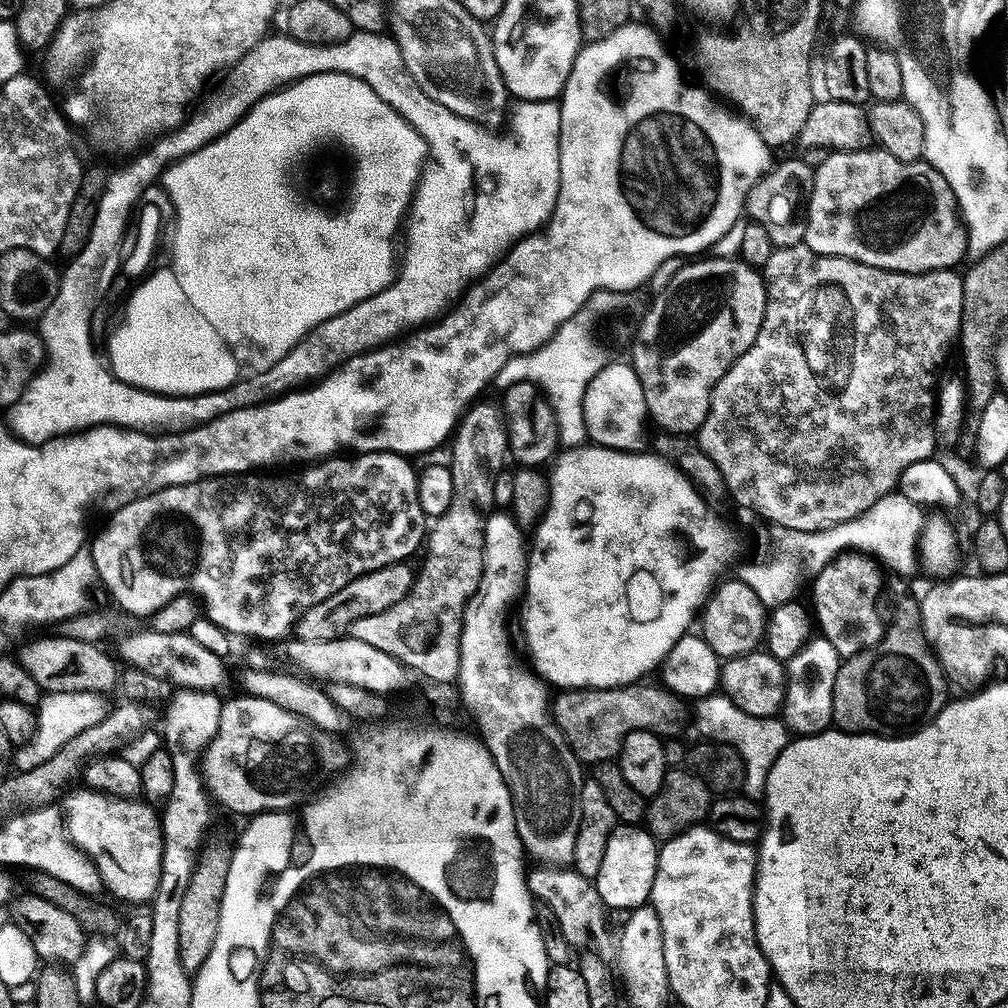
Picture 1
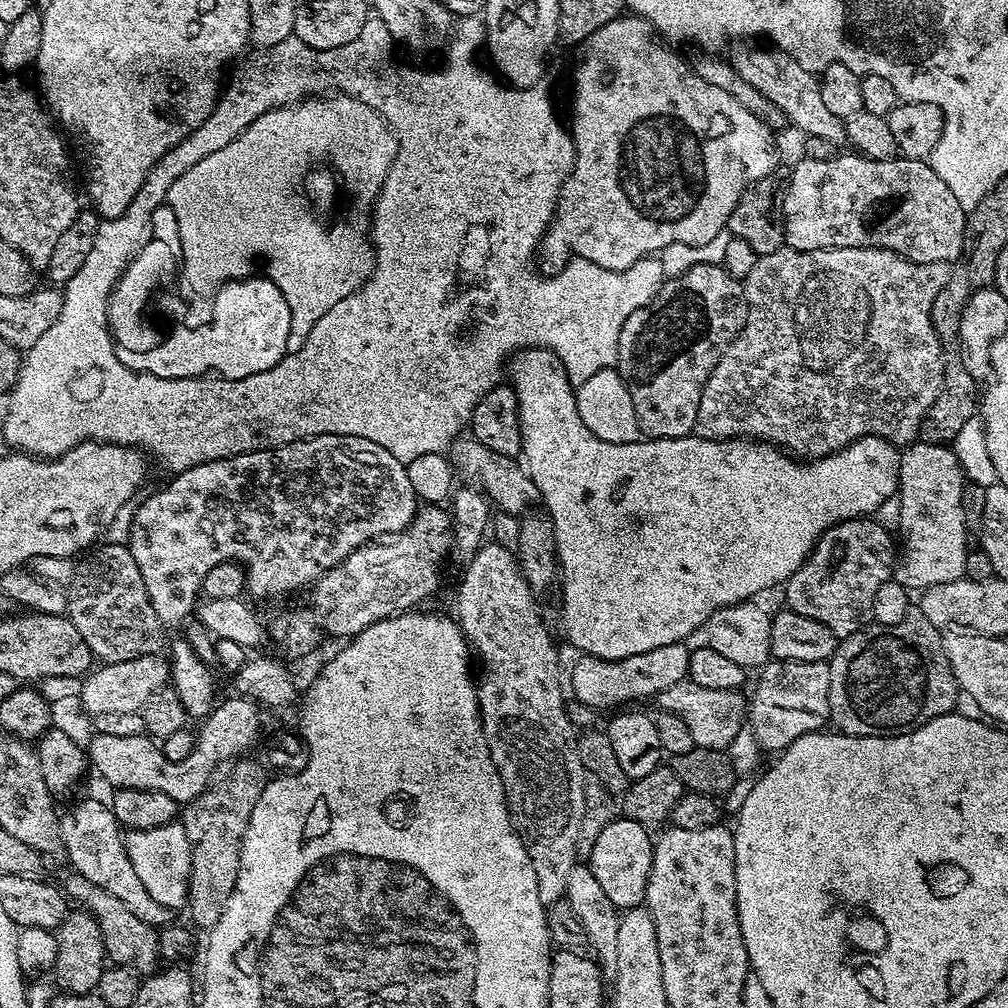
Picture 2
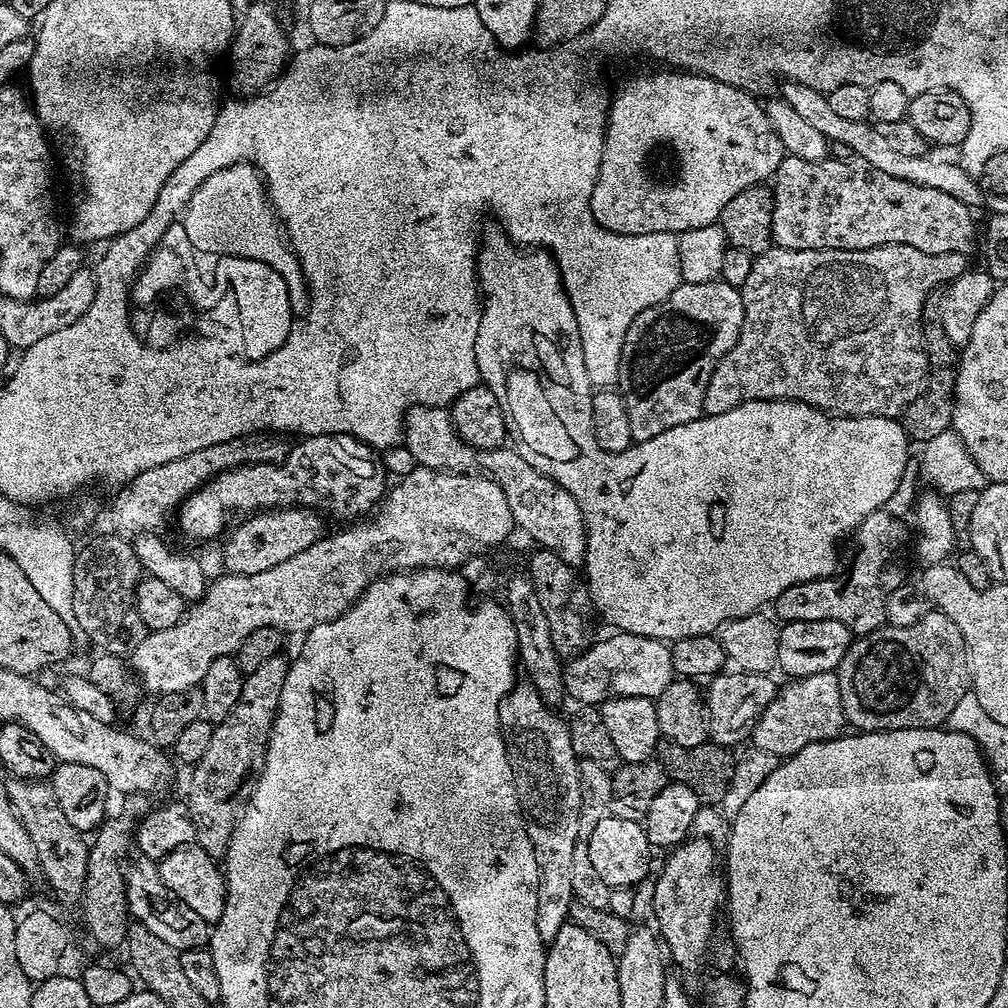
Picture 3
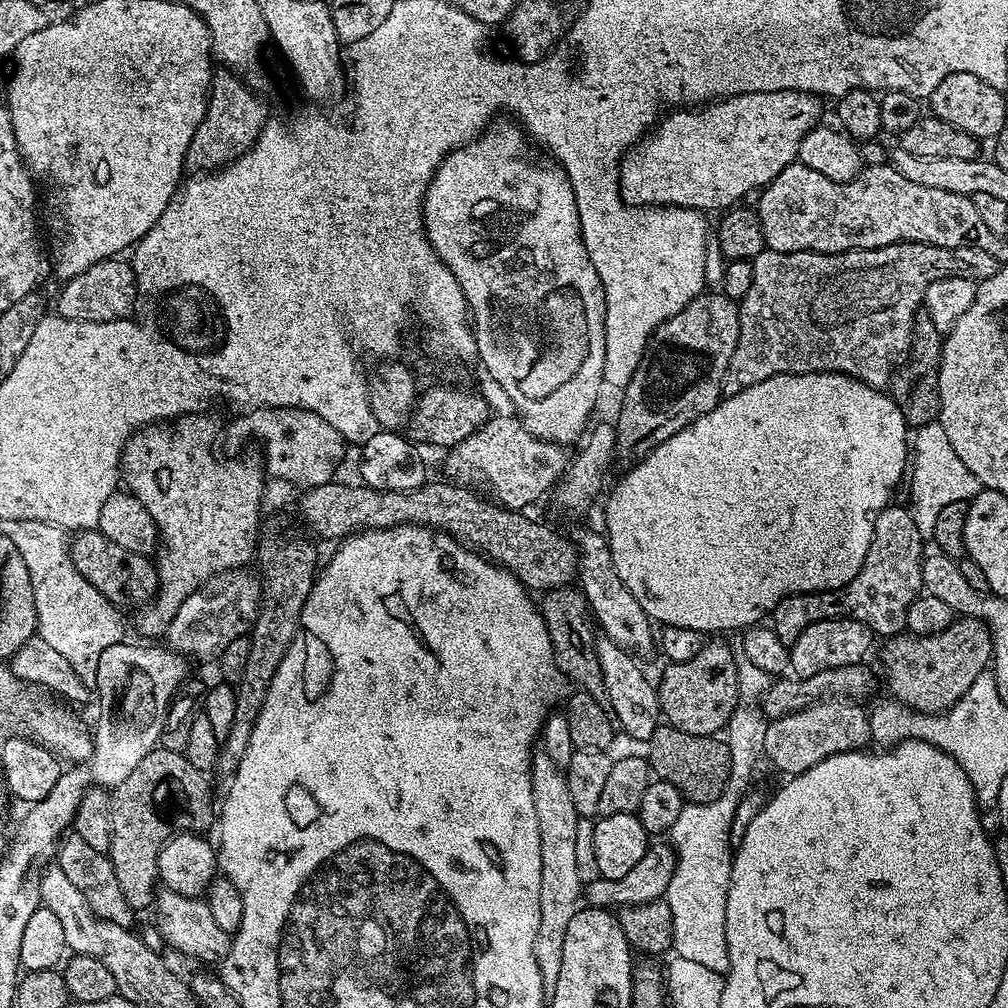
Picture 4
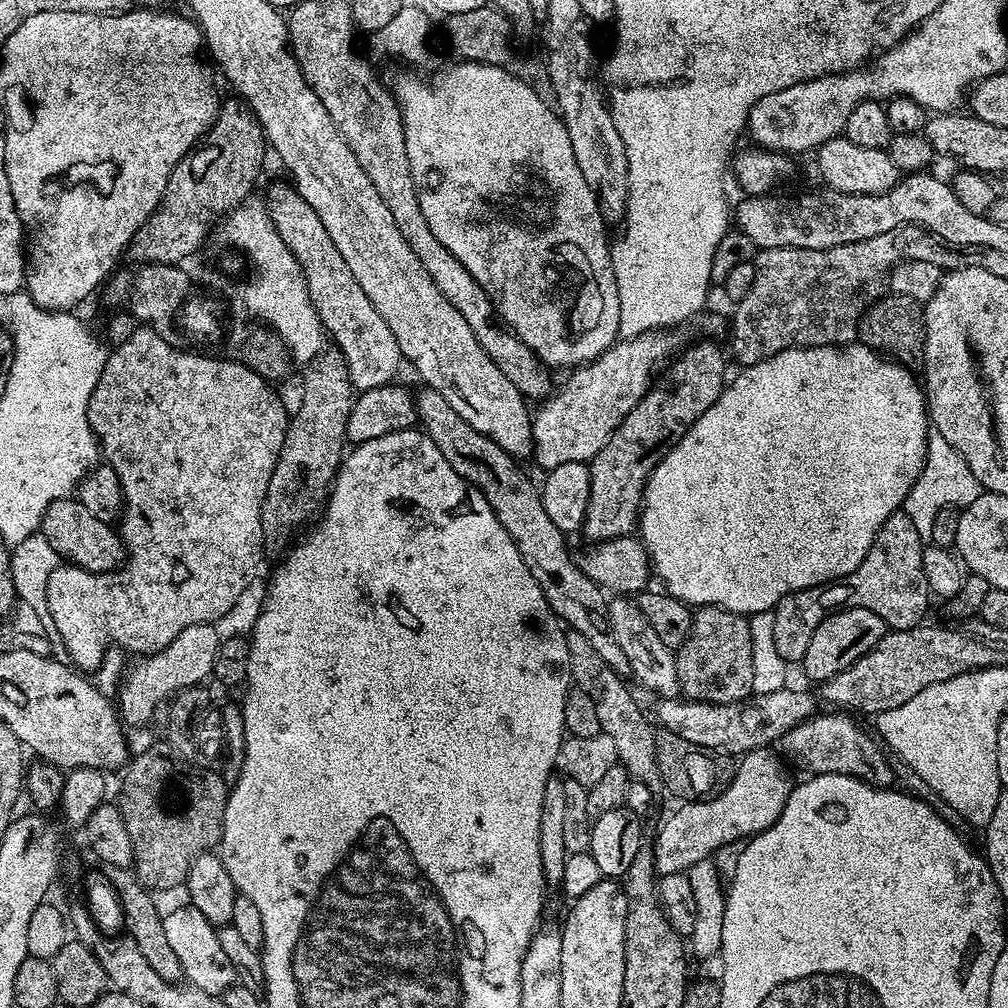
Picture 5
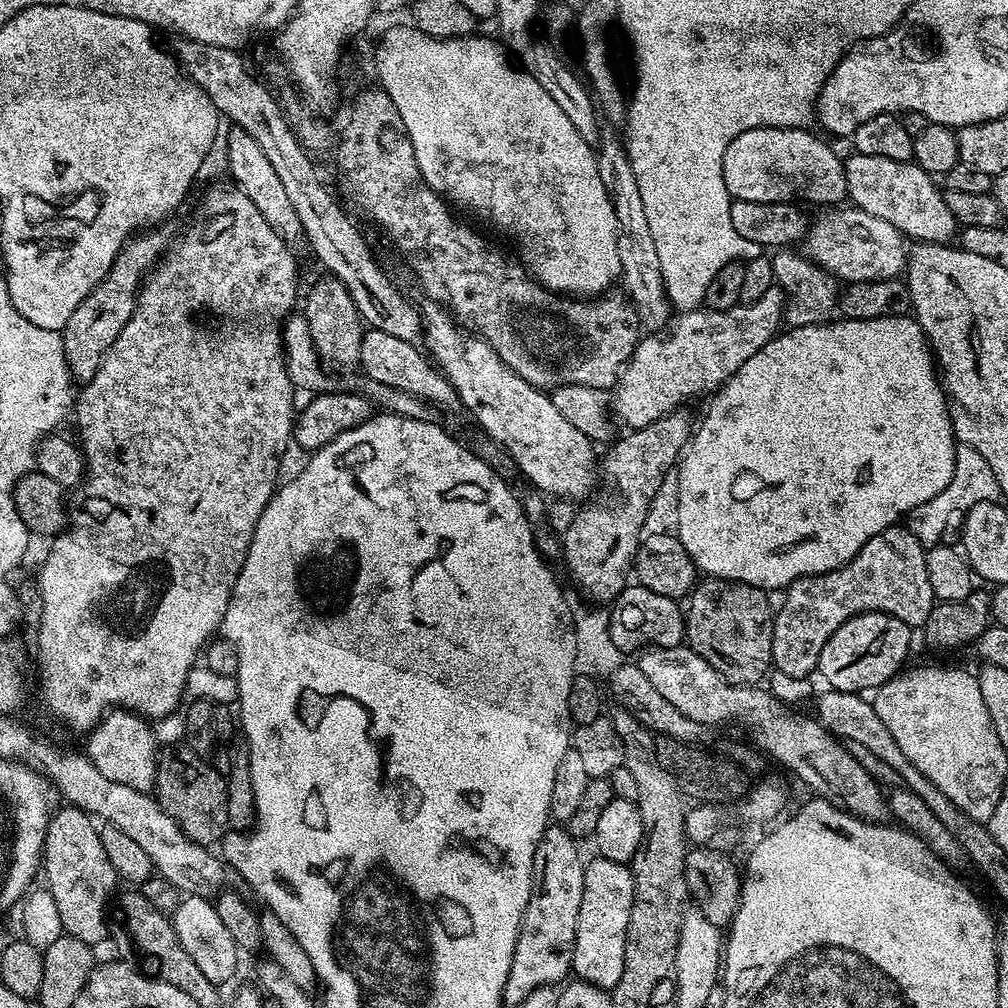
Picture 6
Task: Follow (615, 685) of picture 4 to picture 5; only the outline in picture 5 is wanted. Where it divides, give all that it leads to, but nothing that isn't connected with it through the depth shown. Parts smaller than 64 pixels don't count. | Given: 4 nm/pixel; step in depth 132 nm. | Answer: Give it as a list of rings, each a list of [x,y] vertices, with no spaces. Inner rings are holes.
[[[427,386],[415,393],[416,414],[418,424],[423,431],[442,450],[446,462],[463,480],[467,480],[473,488],[478,489],[490,502],[498,522],[518,546],[518,554],[522,554],[522,562],[526,562],[526,570],[534,574],[534,582],[542,590],[546,602],[552,607],[556,619],[563,622],[571,631],[582,634],[594,650],[615,672],[628,672],[626,654],[622,654],[622,646],[614,642],[614,634],[610,630],[608,617],[608,601],[605,589],[596,584],[584,571],[579,563],[568,553],[566,533],[554,526],[550,514],[546,514],[546,506],[542,506],[540,488],[532,485],[532,480],[519,468],[517,457],[511,456],[502,446],[498,446],[486,434],[474,430],[438,390]]]

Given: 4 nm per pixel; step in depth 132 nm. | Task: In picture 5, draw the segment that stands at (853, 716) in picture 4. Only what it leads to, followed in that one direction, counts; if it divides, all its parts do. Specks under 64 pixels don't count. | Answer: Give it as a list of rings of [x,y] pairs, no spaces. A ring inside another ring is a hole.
[[[822,712],[794,726],[778,740],[783,759],[805,768],[805,773],[808,774],[846,774],[873,784],[876,788],[893,787],[898,780],[894,764],[878,743],[877,737],[871,731],[868,733],[866,729],[859,728],[850,717],[843,716],[840,712]]]

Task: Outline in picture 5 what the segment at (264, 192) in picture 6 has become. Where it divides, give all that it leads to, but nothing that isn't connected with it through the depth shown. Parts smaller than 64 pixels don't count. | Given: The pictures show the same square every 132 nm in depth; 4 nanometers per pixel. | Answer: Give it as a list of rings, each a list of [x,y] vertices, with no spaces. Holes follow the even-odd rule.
[[[288,184],[273,188],[268,200],[266,199],[266,211],[274,222],[279,237],[295,255],[295,260],[303,270],[311,304],[329,339],[340,349],[347,362],[348,377],[353,389],[361,392],[391,383],[397,377],[395,375],[404,360],[401,348],[391,333],[390,326],[386,325],[370,298],[363,293],[362,286],[355,281],[350,266],[343,261],[342,254],[338,253],[333,239],[319,221],[318,214]]]

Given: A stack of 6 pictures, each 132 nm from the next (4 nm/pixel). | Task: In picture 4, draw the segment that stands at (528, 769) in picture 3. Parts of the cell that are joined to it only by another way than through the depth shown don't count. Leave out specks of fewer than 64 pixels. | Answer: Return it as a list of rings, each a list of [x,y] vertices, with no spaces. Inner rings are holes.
[[[542,750],[532,753],[532,793],[542,850],[540,917],[534,954],[544,991],[551,994],[562,970],[562,949],[570,918],[574,918],[574,914],[582,907],[582,882],[578,878],[578,862],[574,859],[574,838],[578,838],[578,822],[582,817],[576,812],[574,801],[570,798],[565,769],[556,766]]]

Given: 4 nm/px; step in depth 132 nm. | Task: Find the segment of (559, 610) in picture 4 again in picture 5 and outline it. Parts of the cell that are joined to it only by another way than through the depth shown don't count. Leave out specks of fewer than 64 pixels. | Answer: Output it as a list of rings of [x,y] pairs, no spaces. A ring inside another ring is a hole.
[[[569,631],[566,650],[568,651],[568,671],[575,687],[590,694],[593,699],[594,708],[598,712],[601,722],[601,733],[614,738],[615,749],[619,764],[628,772],[629,777],[634,780],[646,782],[646,786],[653,790],[661,787],[660,767],[656,764],[656,732],[648,725],[642,709],[636,705],[630,689],[624,685],[625,677],[615,672],[606,662],[602,662],[598,650],[582,638],[582,634]]]

